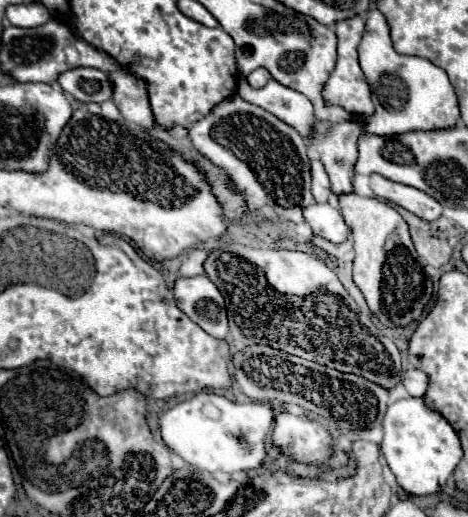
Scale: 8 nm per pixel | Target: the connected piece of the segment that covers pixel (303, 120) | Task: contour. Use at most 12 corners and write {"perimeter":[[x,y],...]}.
{"perimeter":[[241,78],[237,94],[311,138],[313,104],[273,78],[251,88]]}

